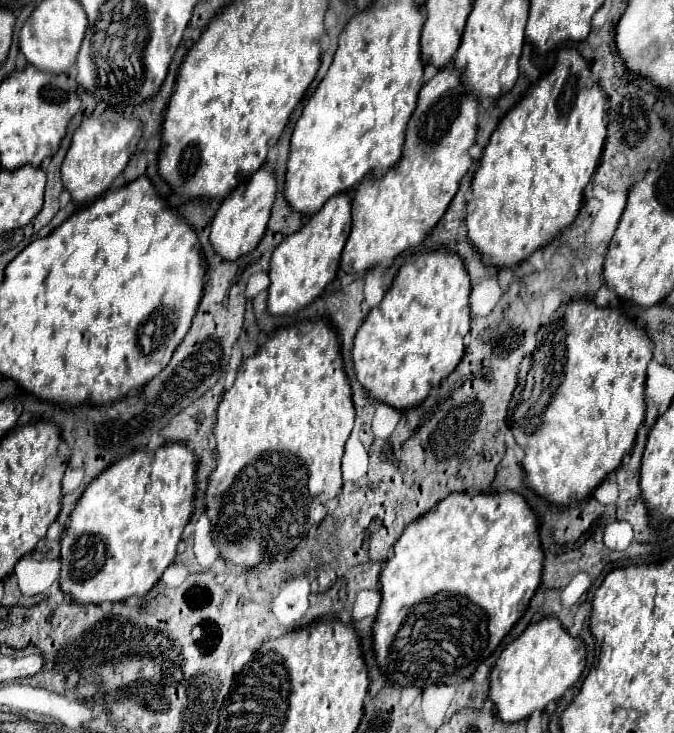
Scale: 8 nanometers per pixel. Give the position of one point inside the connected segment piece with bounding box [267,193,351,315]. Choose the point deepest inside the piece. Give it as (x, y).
(301, 266)

